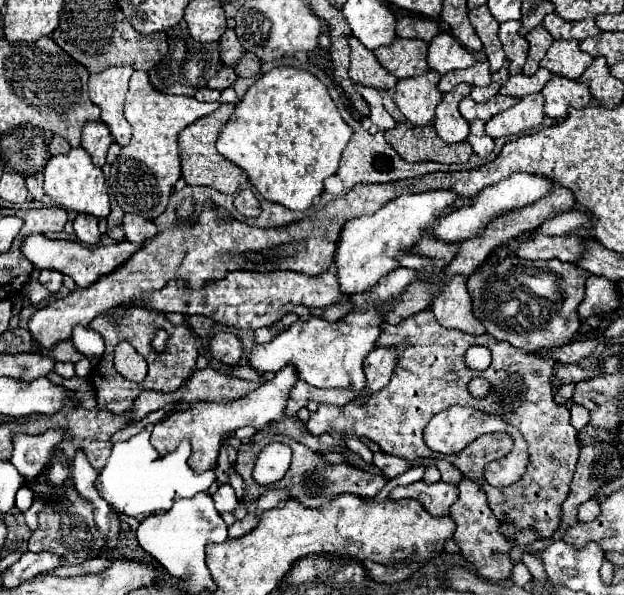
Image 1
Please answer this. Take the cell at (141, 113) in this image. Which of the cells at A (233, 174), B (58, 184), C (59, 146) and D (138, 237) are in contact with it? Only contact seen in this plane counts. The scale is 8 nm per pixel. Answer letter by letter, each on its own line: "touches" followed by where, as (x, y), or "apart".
A: touches (183, 129)
B: touches (108, 189)
C: apart
D: touches (139, 215)

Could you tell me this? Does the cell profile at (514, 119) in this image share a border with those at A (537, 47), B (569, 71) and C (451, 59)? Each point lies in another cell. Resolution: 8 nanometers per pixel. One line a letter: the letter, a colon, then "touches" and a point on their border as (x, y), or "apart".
A: apart
B: apart
C: apart

